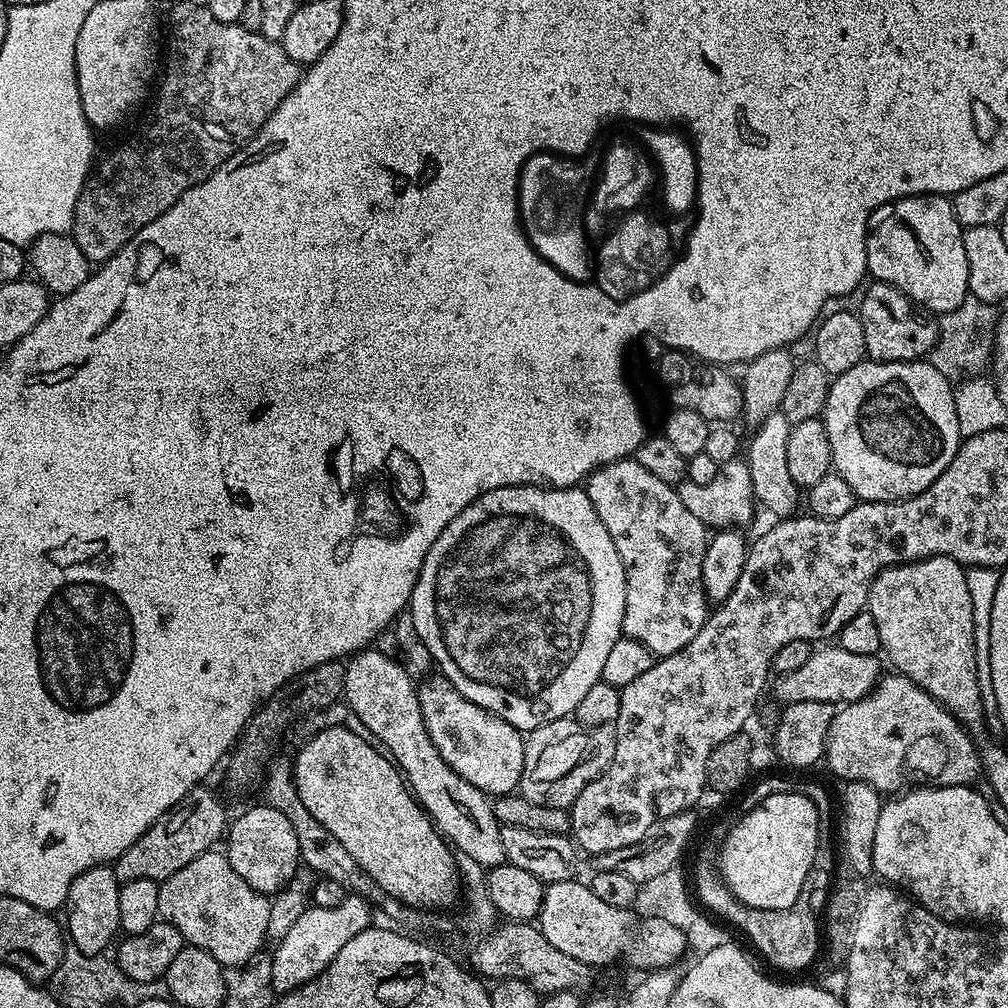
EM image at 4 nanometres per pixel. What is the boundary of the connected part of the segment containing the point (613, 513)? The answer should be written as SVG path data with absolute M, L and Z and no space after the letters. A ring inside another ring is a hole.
M634 458L597 468L586 481L586 491L622 558L626 578L623 635L642 642L656 658L682 650L710 615L710 601L700 581L709 529L682 506L673 485L654 478Z

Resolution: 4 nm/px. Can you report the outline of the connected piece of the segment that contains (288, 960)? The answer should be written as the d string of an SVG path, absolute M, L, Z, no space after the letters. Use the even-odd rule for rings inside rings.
M355 894L345 895L338 906L308 906L286 936L274 944L273 952L270 952L273 993L293 992L295 988L301 988L306 982L313 980L319 972L326 970L330 962L334 962L338 950L342 950L342 946L346 946L346 942L350 942L354 934L362 934L362 930L373 923L372 908L369 901Z

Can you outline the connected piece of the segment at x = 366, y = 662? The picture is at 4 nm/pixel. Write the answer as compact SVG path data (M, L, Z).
M368 646L355 653L344 664L344 691L343 699L348 705L349 713L366 726L369 737L378 742L379 747L394 761L400 769L411 793L420 801L420 807L428 813L433 825L441 836L459 855L474 858L474 862L481 864L485 870L505 863L504 847L500 830L502 825L497 822L492 813L489 797L479 792L466 778L462 778L438 754L438 746L430 738L426 730L426 722L422 718L420 693L417 681L394 658L395 655L381 651L379 647Z

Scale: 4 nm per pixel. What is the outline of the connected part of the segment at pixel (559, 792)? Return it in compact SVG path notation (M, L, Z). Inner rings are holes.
M574 718L551 720L531 729L524 742L524 765L519 795L538 802L538 806L571 809L572 804L610 766L614 758L616 729L613 725L582 726Z

